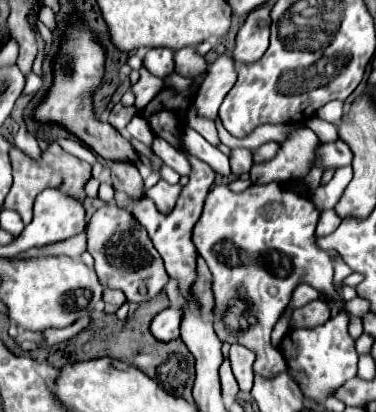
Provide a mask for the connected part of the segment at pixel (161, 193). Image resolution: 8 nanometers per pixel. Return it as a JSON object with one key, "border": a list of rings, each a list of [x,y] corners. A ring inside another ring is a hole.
{"border":[[[161,179],[157,185],[153,185],[151,189],[147,189],[145,195],[155,201],[155,205],[157,205],[157,209],[161,213],[169,213],[175,207],[179,191],[181,191],[181,185],[169,185],[167,181]]]}

